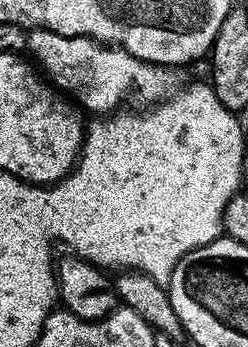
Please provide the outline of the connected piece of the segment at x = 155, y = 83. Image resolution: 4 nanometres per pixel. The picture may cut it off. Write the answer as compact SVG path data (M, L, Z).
M40 28L29 33L28 52L31 52L29 55L36 61L45 79L59 93L65 94L83 109L86 107L88 111L94 112L90 114L110 114L121 109L125 105L122 103L126 96L133 92L142 100L161 102L176 88L174 76L170 73L173 71L169 67L137 60L123 48L99 44L84 36L61 36L46 28Z

